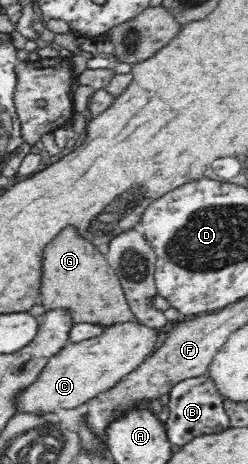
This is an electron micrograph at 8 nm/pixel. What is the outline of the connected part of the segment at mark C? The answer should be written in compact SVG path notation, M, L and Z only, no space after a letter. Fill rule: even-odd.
M121 322L112 327L106 328L102 334L82 342L67 343L60 352L49 360L49 364L42 369L36 382L33 382L28 389L21 394L20 404L17 406L18 413L34 413L43 416L44 413L54 412L60 408L76 408L83 406L90 398L98 396L101 392L116 386L127 374L130 374L137 366L140 366L144 359L154 350L158 342L158 333L161 330L155 327L148 327L136 322Z

